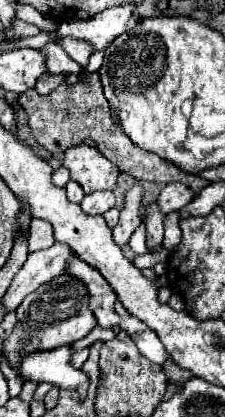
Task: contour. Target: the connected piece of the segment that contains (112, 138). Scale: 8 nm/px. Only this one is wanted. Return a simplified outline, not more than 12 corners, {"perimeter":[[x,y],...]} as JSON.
{"perimeter":[[97,72],[47,96],[19,94],[35,140],[57,158],[95,140],[121,172],[157,184],[209,184],[133,144]]}

